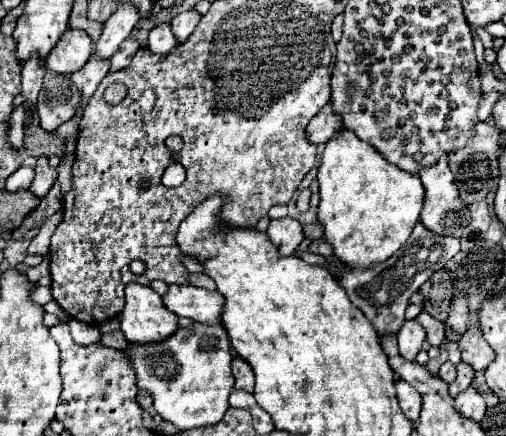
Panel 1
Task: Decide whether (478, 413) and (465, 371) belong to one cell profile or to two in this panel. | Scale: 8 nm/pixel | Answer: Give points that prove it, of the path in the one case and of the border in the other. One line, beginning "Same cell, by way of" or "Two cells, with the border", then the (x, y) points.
Two cells, with the border (454, 399), (457, 397), (457, 394), (460, 394), (461, 392), (463, 392), (463, 390), (466, 390), (468, 387), (472, 387)

